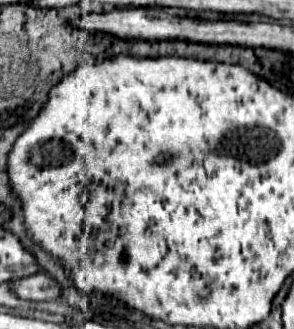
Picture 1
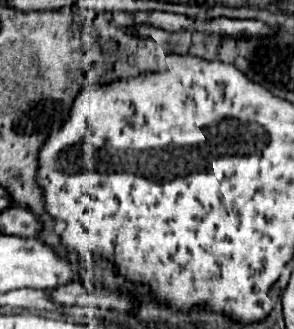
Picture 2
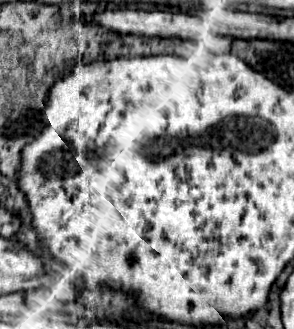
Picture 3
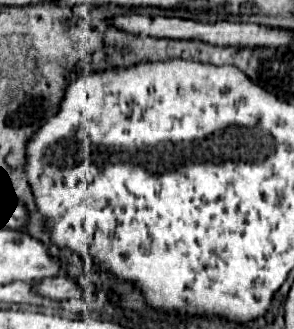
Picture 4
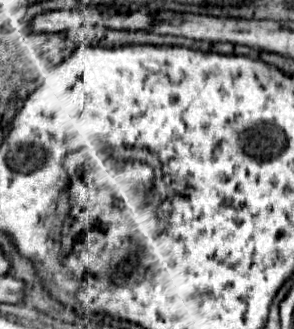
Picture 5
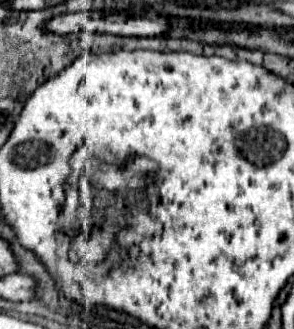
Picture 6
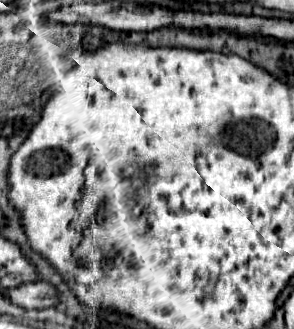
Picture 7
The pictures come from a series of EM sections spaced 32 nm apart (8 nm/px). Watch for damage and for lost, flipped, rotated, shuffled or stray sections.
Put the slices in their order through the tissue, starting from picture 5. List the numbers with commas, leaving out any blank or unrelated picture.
5, 6, 7, 1, 3, 4, 2

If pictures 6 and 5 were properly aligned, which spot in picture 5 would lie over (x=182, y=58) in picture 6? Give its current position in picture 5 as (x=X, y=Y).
(x=180, y=54)

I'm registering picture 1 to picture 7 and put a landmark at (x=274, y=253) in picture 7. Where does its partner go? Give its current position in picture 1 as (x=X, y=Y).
(x=271, y=253)

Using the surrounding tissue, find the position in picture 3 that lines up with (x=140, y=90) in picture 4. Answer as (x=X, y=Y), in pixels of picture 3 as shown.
(x=133, y=87)

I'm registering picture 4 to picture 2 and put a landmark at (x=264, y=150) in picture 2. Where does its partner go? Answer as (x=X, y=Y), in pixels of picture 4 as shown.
(x=267, y=157)

